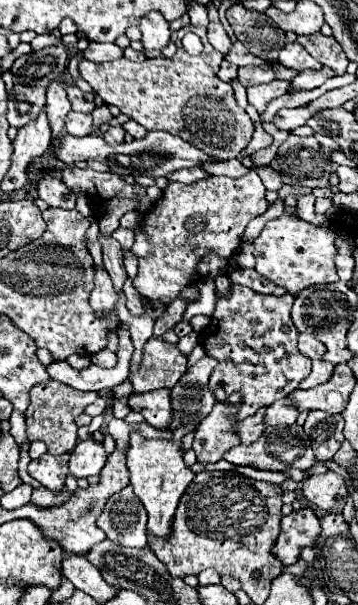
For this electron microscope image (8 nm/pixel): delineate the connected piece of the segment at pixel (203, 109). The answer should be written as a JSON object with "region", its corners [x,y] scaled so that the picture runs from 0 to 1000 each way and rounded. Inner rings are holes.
{"region":[[[528,41],[494,55],[494,88],[478,98],[439,94],[405,98],[394,104],[360,101],[349,94],[304,104],[260,104],[226,98],[221,121],[260,147],[271,147],[271,157],[293,170],[327,174],[338,187],[360,190],[405,213],[472,217],[595,256],[601,263],[628,266],[668,260],[668,253],[690,243],[707,223],[707,200],[656,170],[640,137],[623,137],[606,127],[617,101],[623,91],[584,78],[578,48]],[[522,51],[550,55],[567,68],[567,88],[550,94],[534,94],[506,74],[506,64]]]}

